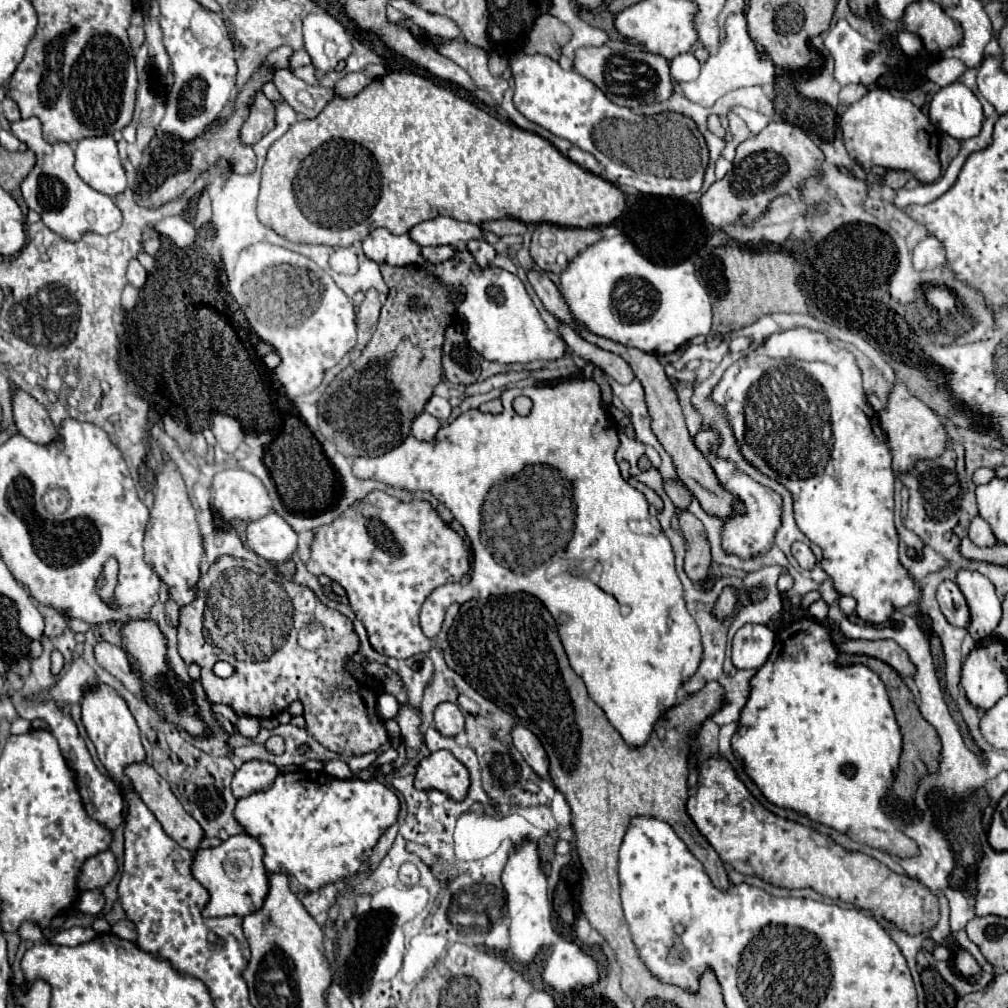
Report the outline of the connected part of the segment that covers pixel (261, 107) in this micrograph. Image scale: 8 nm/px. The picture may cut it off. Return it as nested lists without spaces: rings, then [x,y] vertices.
[[[259,92],[247,122],[241,128],[241,138],[245,144],[255,144],[273,128],[275,128],[275,104],[269,102],[263,96],[263,92]]]

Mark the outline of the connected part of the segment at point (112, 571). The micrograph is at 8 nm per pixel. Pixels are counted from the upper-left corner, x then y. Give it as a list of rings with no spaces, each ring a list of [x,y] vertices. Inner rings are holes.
[[[109,558],[103,566],[103,572],[101,572],[99,582],[97,582],[97,594],[109,606],[115,604],[115,594],[113,592],[115,592],[115,586],[117,586],[117,572],[119,572],[119,564],[115,562],[115,558]]]

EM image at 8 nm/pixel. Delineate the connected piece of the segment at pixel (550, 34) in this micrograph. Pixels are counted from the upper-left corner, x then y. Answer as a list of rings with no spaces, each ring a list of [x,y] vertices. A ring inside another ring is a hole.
[[[543,14],[535,20],[535,26],[527,38],[527,54],[545,54],[559,60],[561,48],[571,40],[571,30],[551,14]]]

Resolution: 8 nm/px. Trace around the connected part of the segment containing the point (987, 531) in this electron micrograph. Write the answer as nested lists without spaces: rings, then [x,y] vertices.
[[[979,516],[969,526],[969,540],[975,546],[995,546],[997,544],[997,540],[995,540],[995,536],[991,532],[991,526]]]

